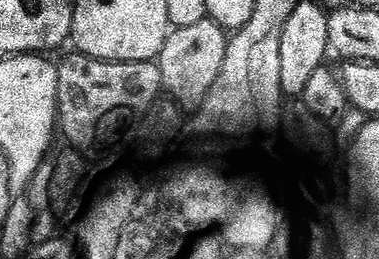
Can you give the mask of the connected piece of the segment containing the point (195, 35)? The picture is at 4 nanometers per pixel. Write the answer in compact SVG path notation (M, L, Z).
M211 18L197 22L194 26L182 26L169 31L158 57L160 83L163 91L181 109L195 109L206 98L226 58L229 39L229 33Z

